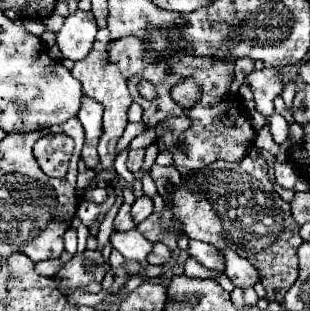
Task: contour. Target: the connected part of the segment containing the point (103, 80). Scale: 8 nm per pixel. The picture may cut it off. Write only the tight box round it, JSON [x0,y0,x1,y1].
[72,29,132,169]

